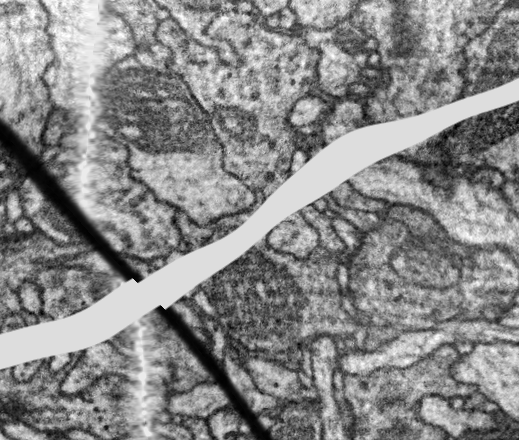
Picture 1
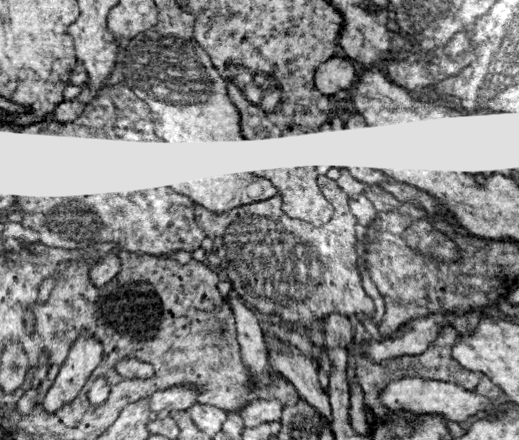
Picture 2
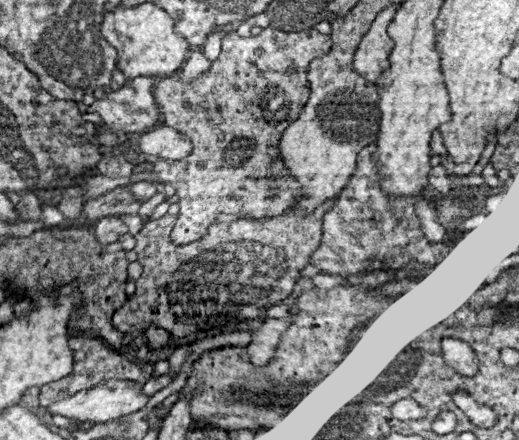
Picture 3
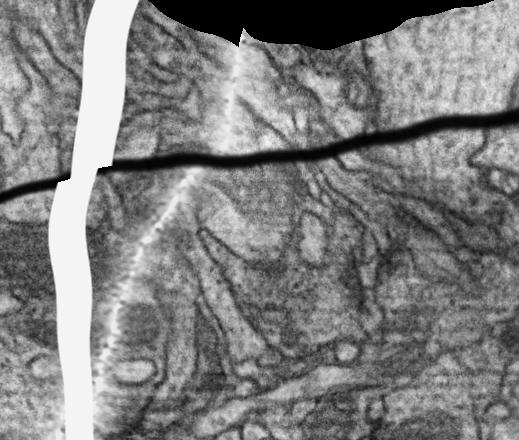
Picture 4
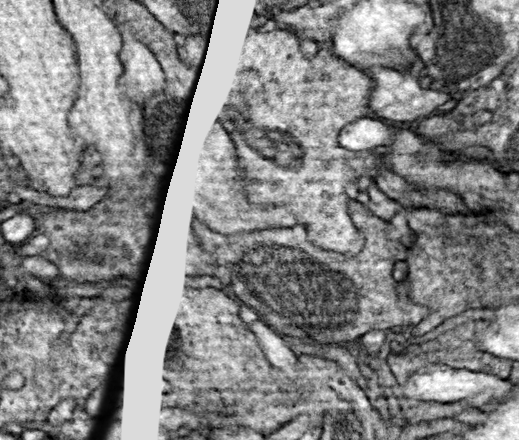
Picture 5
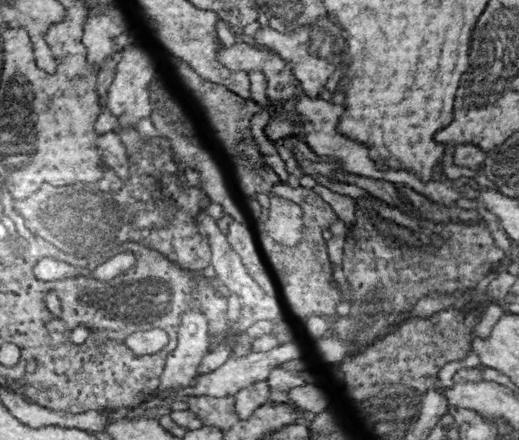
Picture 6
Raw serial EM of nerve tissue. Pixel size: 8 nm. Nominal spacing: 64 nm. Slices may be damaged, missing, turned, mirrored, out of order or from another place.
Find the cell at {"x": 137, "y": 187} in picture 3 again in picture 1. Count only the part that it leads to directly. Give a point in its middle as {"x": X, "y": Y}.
{"x": 344, "y": 196}

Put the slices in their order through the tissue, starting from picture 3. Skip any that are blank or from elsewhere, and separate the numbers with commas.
3, 5, 2, 1, 6, 4

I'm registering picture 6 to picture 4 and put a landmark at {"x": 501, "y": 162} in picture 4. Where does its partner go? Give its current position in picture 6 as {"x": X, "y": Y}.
{"x": 469, "y": 139}

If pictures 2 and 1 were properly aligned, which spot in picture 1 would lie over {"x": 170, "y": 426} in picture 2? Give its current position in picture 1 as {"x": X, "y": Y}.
{"x": 182, "y": 434}

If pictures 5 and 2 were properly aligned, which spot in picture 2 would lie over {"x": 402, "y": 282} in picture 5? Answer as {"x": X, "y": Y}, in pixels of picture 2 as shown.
{"x": 365, "y": 260}

